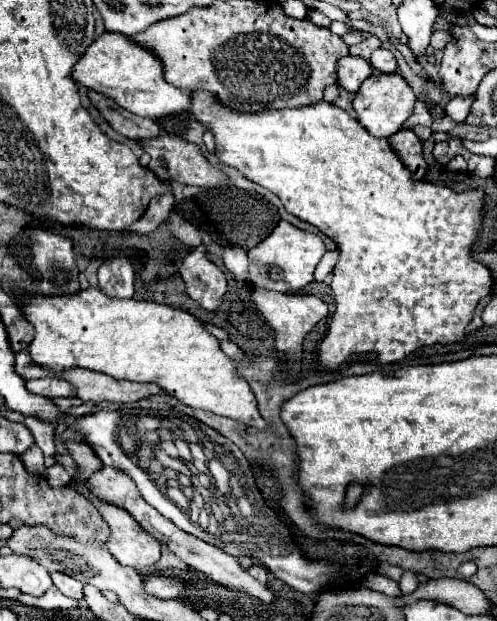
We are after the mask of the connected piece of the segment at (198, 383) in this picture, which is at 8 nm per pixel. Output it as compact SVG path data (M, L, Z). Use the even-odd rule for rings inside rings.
M86 288L74 296L40 296L40 294L26 294L18 300L22 314L34 326L36 336L28 346L28 354L34 364L42 366L44 370L64 372L70 368L86 368L94 372L108 374L116 380L134 380L134 382L154 382L170 396L178 398L182 404L190 408L210 410L218 416L226 416L238 422L244 422L254 428L264 428L262 416L258 416L254 394L246 380L238 378L234 362L220 350L218 340L206 332L200 320L192 314L150 302L150 300L136 300L136 298L110 298L100 288Z

